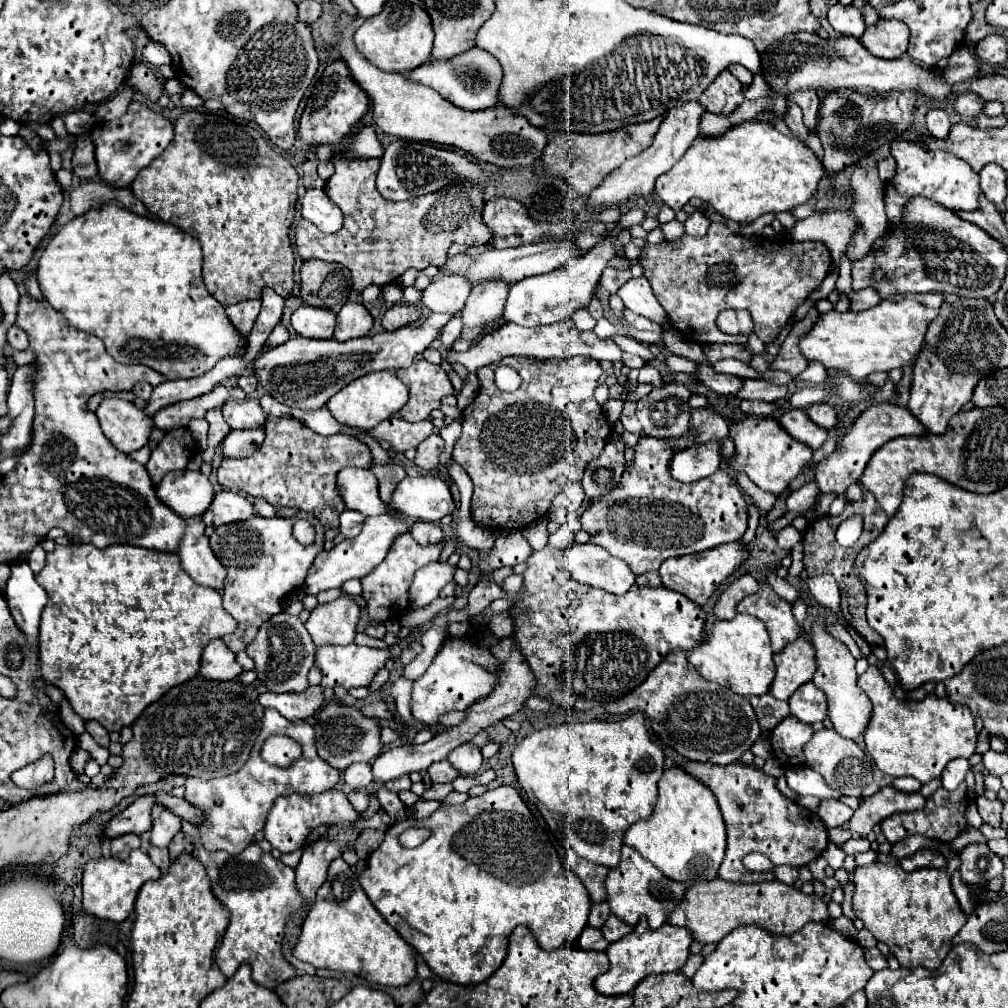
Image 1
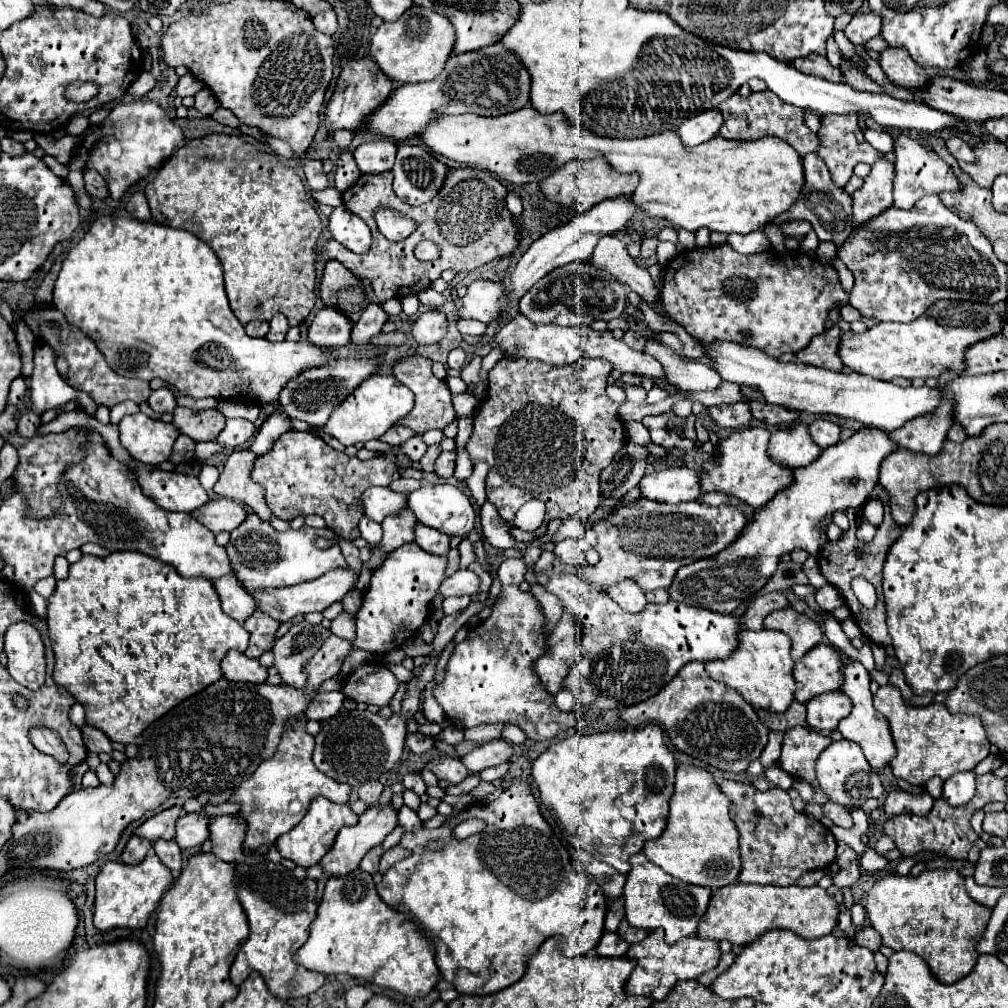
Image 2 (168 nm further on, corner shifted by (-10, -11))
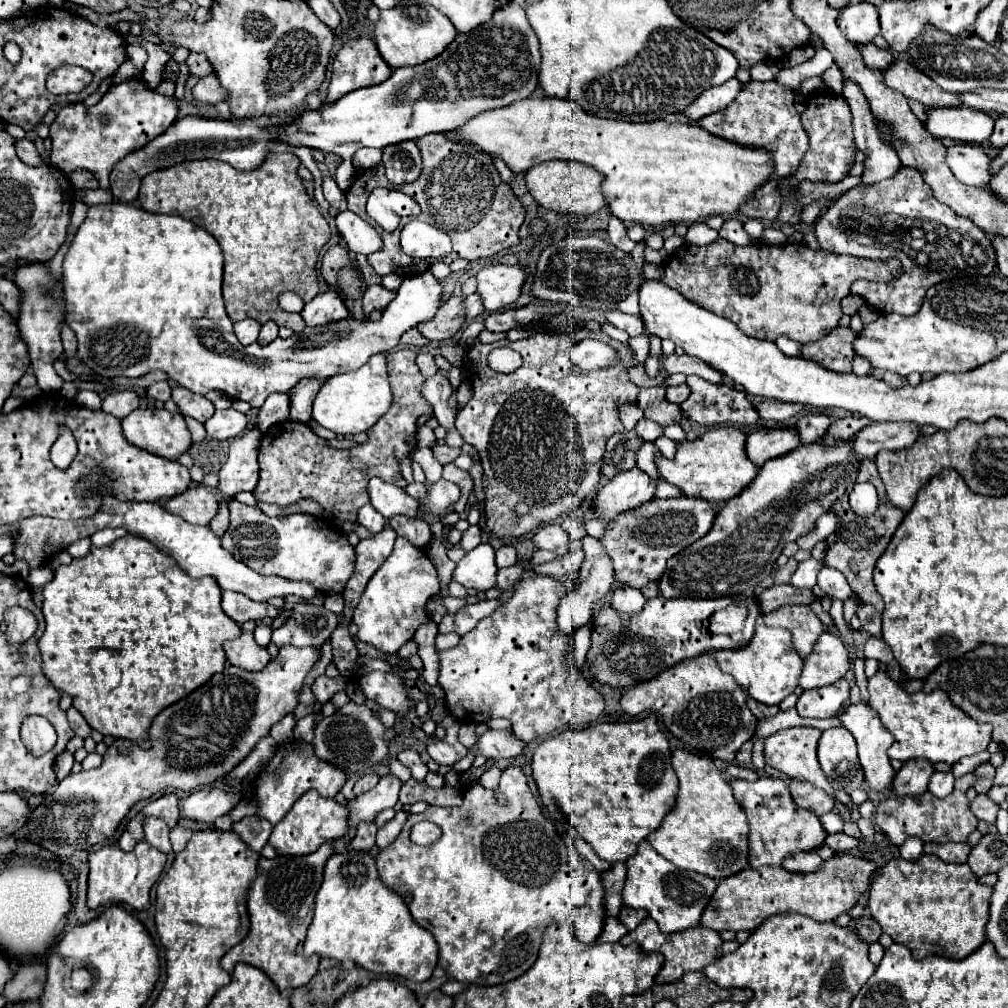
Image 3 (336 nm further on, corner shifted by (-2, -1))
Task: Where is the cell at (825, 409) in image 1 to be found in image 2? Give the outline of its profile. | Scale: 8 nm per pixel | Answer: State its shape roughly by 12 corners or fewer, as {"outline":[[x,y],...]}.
{"outline":[[816,419],[810,435],[826,449],[840,441],[840,427],[828,419]]}

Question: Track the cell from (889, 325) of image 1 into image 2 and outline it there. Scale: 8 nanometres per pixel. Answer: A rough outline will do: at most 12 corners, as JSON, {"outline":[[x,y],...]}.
{"outline":[[936,301],[910,323],[842,335],[840,359],[880,381],[966,371],[1004,305]]}

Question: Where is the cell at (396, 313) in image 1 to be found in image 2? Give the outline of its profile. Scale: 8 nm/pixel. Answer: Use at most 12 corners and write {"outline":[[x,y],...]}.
{"outline":[[440,310],[420,315],[412,325],[418,345],[432,345],[447,333]]}

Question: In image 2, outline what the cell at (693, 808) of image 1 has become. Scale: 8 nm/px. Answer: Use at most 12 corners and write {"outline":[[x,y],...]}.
{"outline":[[678,765],[666,831],[644,845],[684,883],[736,883],[738,829],[712,773]]}

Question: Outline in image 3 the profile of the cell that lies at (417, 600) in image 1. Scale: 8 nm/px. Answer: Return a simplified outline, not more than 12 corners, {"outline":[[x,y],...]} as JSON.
{"outline":[[492,545],[458,561],[452,581],[486,591],[496,585]]}

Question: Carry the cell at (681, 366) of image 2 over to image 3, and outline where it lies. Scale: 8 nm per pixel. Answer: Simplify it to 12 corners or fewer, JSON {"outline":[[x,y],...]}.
{"outline":[[610,311],[606,319],[630,337],[644,333],[640,317]]}

